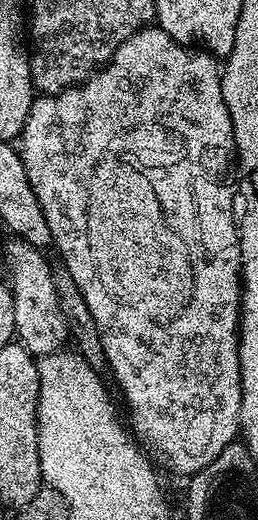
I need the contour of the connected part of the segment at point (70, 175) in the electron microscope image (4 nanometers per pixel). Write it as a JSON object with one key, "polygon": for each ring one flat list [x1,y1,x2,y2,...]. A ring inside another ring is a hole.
{"polygon":[[145,27,138,30,134,35,123,41,114,51,108,64,97,69,87,81,72,86,70,89,63,89,60,93,51,95,40,95,33,100,32,110,24,124,24,131,18,138,18,152,22,163,26,167,26,175,30,179,30,187,34,187,34,195,38,195,38,203,42,203,42,215,46,215,46,223,50,223,52,232,52,245,60,252,59,260,69,269,73,276,74,283,85,299,86,307,90,309,98,331,101,333,102,347,105,348,105,357,108,360,107,372,112,373,124,401,128,404,128,417,131,432,135,440,141,446,153,449,170,468,176,473,191,475,202,471,231,443,237,440,240,433,240,408,242,407,242,383,240,382,240,295,242,292,242,278,240,275,240,235,236,228,236,219,232,216,232,198,234,196,234,166,238,161,236,152,236,140,232,134,232,120,230,111,226,107,226,99,222,99,222,87,220,86,220,73,215,60,207,52,191,53,193,50,187,45,179,45,174,38,162,28]]}

